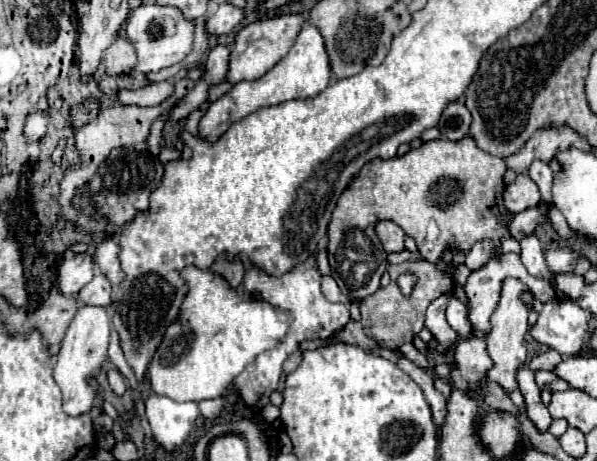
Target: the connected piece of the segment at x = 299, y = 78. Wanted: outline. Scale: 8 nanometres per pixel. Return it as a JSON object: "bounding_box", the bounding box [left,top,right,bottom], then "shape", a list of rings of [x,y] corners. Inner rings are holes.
{"bounding_box":[199,23,331,141],"shape":[[[305,23],[305,27],[301,29],[301,33],[299,33],[295,45],[291,47],[291,51],[273,69],[269,69],[257,81],[237,83],[227,95],[223,95],[215,103],[211,103],[211,107],[207,109],[207,115],[199,123],[199,133],[201,133],[199,137],[215,141],[217,137],[221,137],[229,129],[231,119],[241,121],[245,115],[249,115],[249,113],[253,113],[261,107],[267,107],[267,105],[277,105],[277,103],[291,101],[291,99],[315,97],[329,83],[331,83],[331,63],[329,63],[329,55],[327,55],[327,49],[325,49],[323,35],[317,27]]]}

